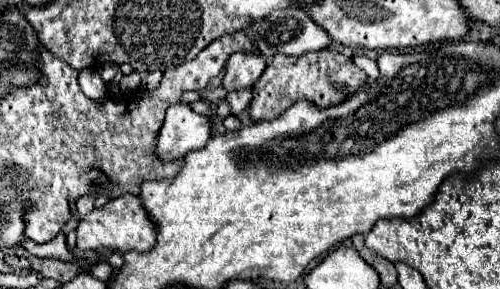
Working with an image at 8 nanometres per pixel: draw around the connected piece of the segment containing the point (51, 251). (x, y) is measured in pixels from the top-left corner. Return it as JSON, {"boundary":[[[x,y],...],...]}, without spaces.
{"boundary":[[[59,234],[55,240],[47,242],[47,244],[41,244],[41,246],[25,238],[23,248],[25,248],[29,254],[39,256],[39,258],[59,258],[59,260],[69,260],[69,262],[77,260],[77,256],[75,256],[73,252],[69,252],[69,250],[67,250],[65,236],[63,236],[63,234]]]}

